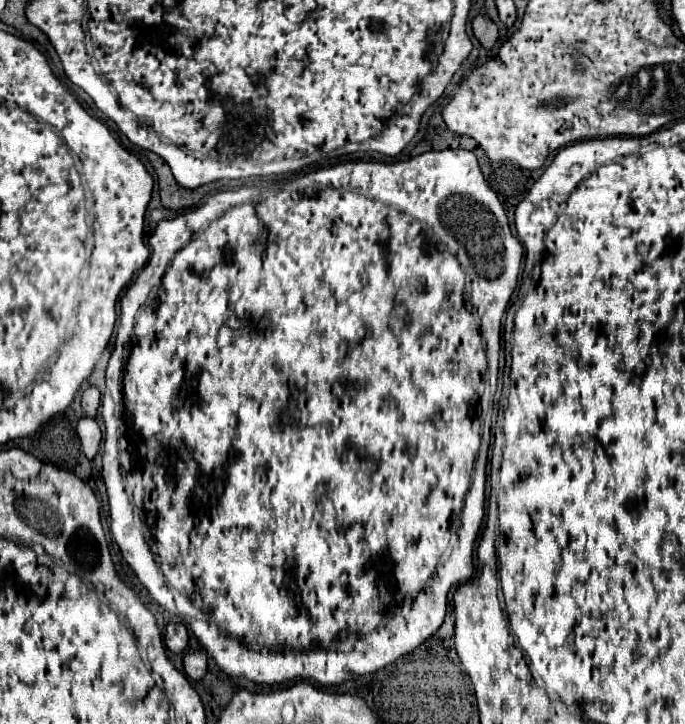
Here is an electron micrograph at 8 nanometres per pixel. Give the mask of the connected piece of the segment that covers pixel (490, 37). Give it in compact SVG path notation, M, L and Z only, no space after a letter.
M481 15L473 19L473 33L483 45L483 49L493 49L497 43L497 25L493 21L485 21Z

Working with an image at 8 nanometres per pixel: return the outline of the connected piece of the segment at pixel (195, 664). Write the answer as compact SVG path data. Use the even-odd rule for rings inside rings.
M187 651L183 657L183 669L189 679L201 679L207 673L207 653L201 651Z

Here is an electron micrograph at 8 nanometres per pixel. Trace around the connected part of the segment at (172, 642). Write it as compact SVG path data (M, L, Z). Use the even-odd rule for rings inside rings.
M169 623L165 629L165 645L173 653L183 653L189 645L189 633L183 623Z

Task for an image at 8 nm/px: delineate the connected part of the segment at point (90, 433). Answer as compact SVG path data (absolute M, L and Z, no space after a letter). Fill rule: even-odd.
M81 417L79 423L77 423L77 435L81 439L81 447L83 447L83 453L87 455L87 459L93 459L99 451L99 445L101 445L101 429L99 429L99 423L91 417Z

